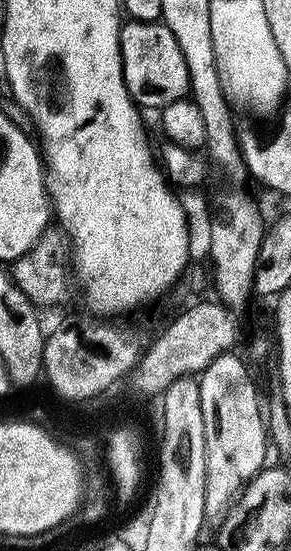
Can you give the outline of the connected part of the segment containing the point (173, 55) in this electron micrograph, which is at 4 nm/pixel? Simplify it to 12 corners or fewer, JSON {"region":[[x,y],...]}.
{"region":[[164,22],[122,23],[121,70],[133,103],[160,110],[190,95]]}

